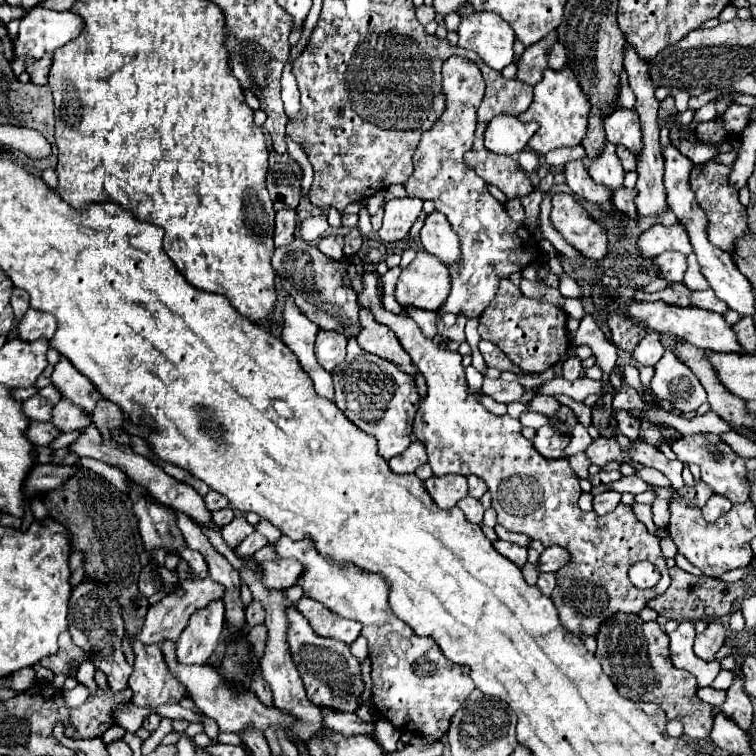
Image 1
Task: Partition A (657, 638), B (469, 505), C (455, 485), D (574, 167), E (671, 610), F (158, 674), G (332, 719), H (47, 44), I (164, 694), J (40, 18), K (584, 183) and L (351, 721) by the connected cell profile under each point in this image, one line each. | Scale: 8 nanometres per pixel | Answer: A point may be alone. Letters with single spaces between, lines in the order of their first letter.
A
B
C
D K
E
F I
G L
H J

